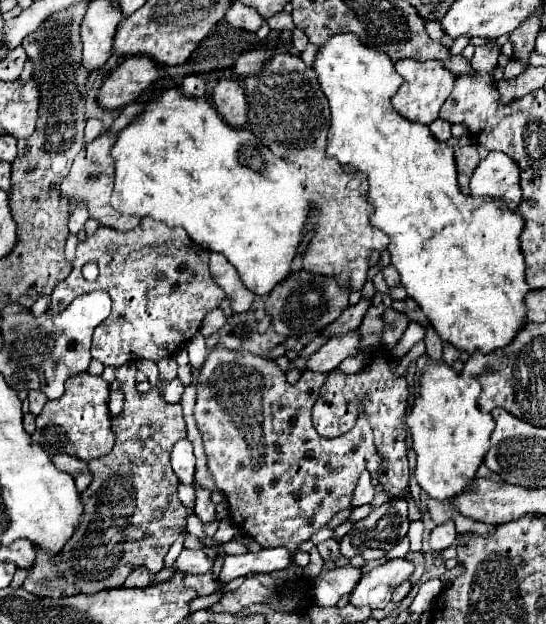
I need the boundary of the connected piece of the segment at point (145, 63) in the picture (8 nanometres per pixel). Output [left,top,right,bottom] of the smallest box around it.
[99,56,157,110]

